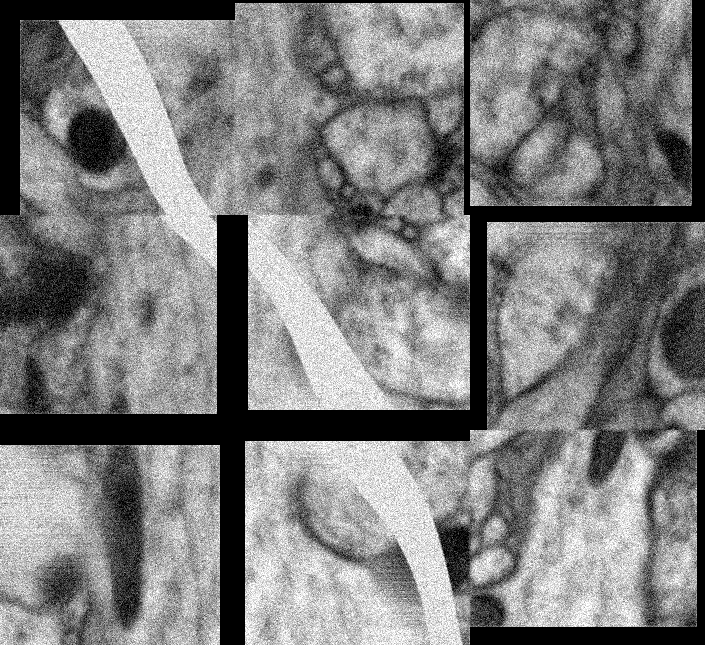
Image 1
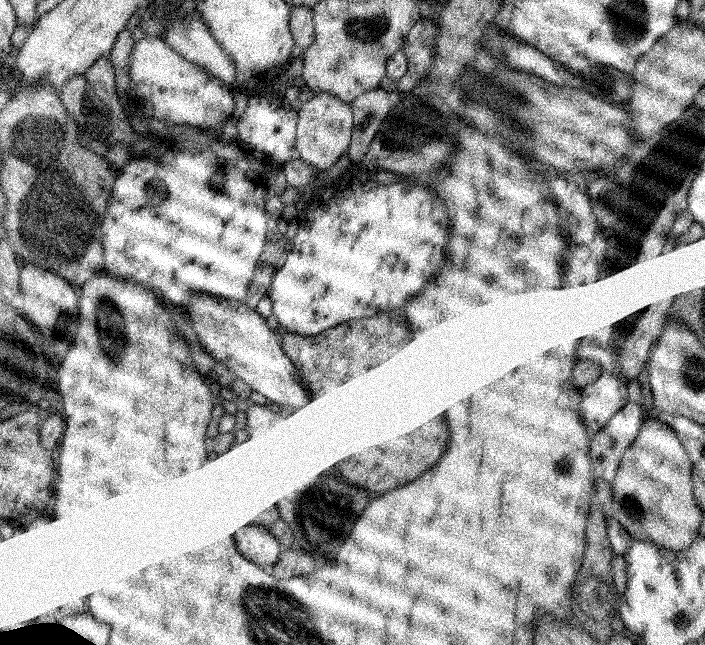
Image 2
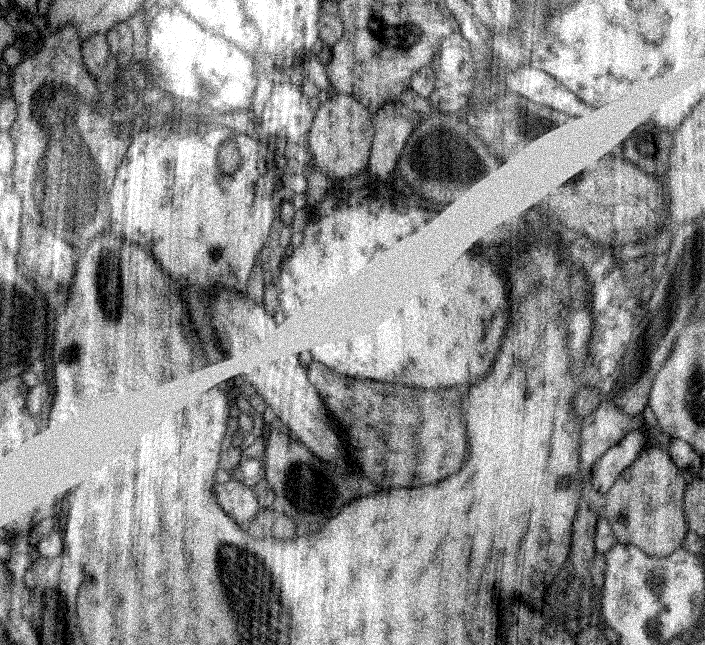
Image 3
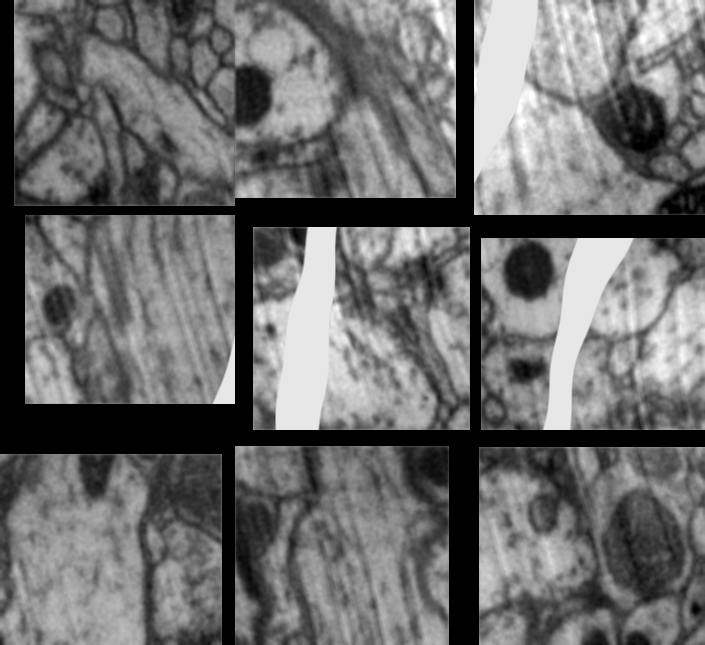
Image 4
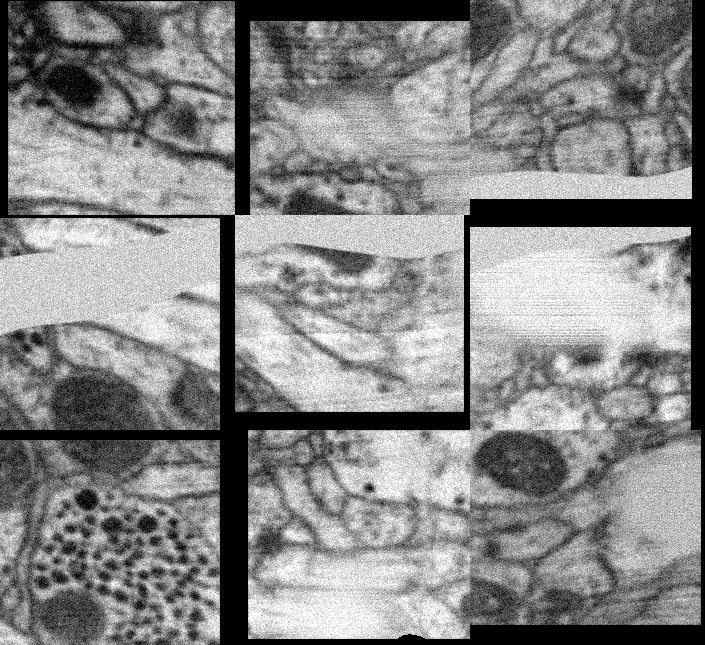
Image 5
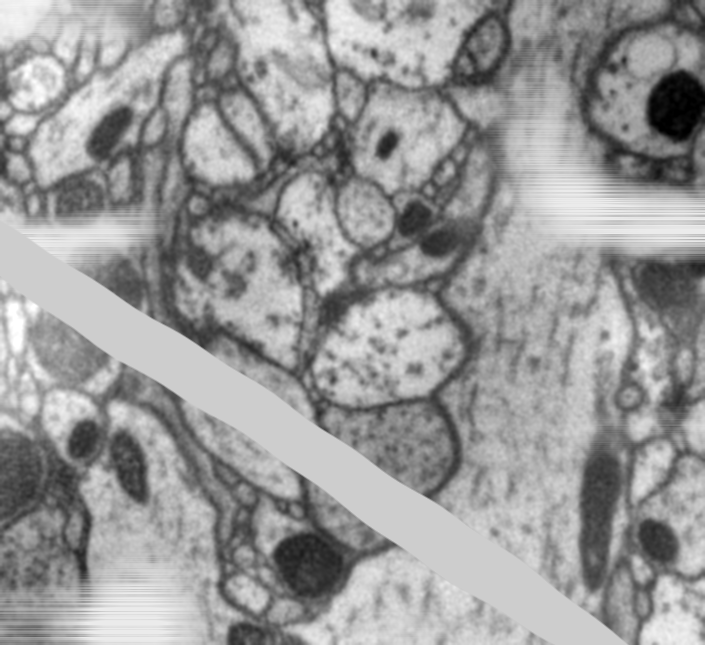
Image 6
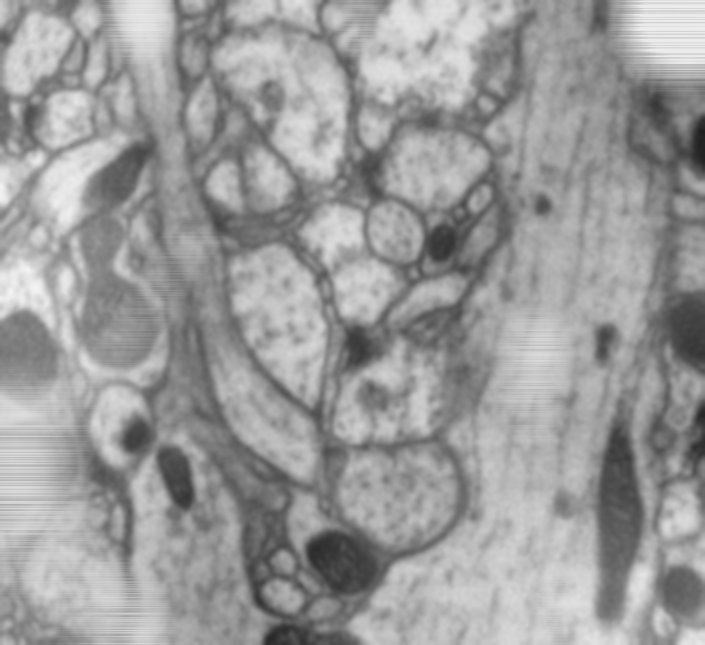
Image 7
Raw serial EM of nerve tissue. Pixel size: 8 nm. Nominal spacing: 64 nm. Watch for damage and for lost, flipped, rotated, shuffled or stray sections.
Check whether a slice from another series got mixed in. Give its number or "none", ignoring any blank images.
5

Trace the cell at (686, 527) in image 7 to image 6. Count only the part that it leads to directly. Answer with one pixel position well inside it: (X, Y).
(653, 463)

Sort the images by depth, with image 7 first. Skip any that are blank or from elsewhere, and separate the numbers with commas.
7, 1, 6, 4, 2, 3

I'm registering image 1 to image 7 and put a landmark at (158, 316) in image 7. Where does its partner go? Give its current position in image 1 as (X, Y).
(664, 321)

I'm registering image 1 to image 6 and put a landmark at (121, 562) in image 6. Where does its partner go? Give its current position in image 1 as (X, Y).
(617, 541)

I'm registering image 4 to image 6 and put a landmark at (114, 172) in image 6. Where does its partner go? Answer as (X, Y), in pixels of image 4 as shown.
(171, 187)

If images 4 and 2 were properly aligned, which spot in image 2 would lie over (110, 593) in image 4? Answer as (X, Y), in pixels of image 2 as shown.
(98, 474)

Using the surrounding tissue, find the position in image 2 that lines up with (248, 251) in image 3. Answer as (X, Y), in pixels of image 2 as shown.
(244, 267)

